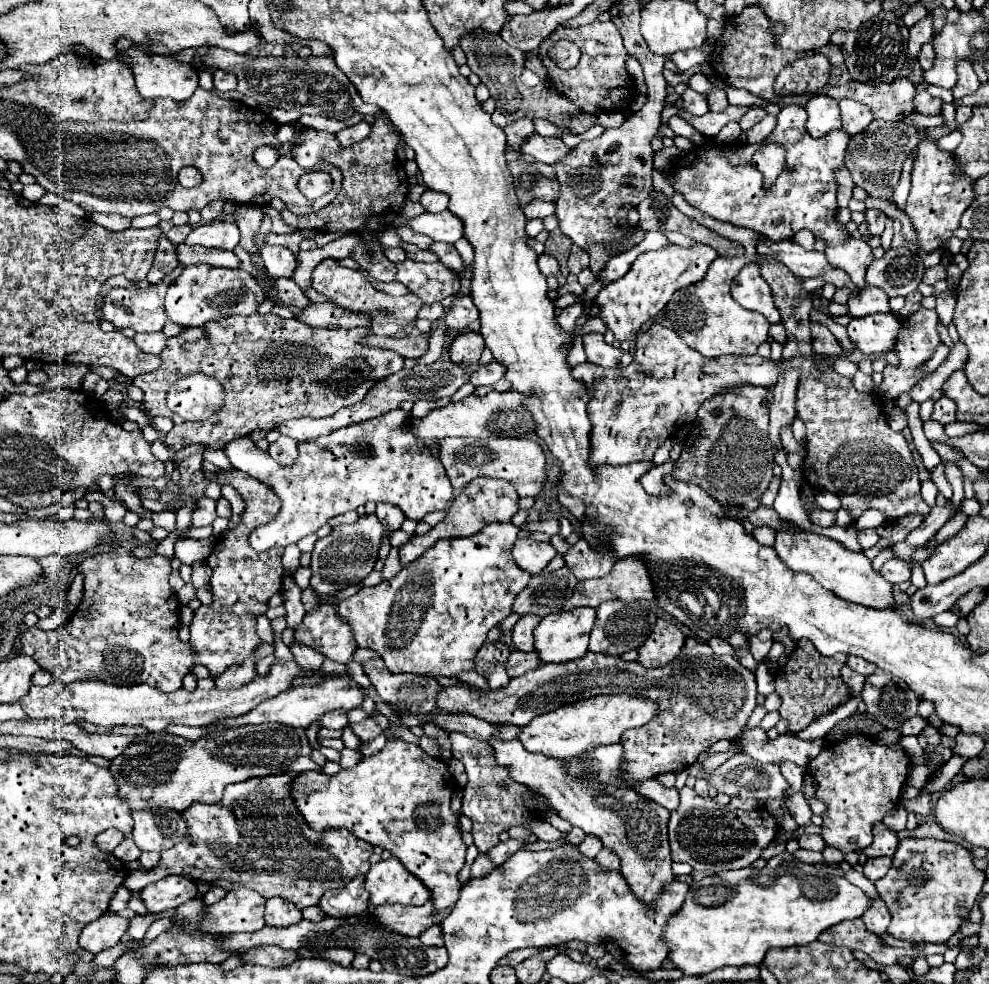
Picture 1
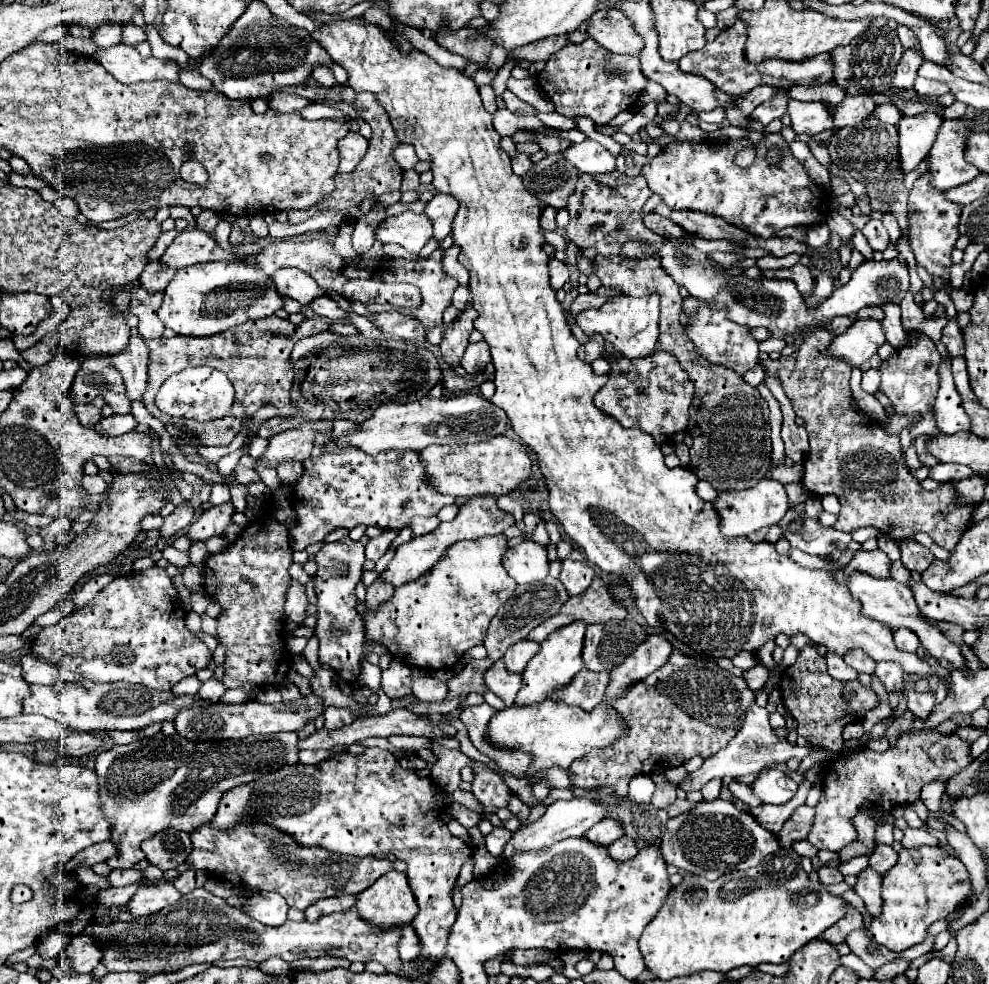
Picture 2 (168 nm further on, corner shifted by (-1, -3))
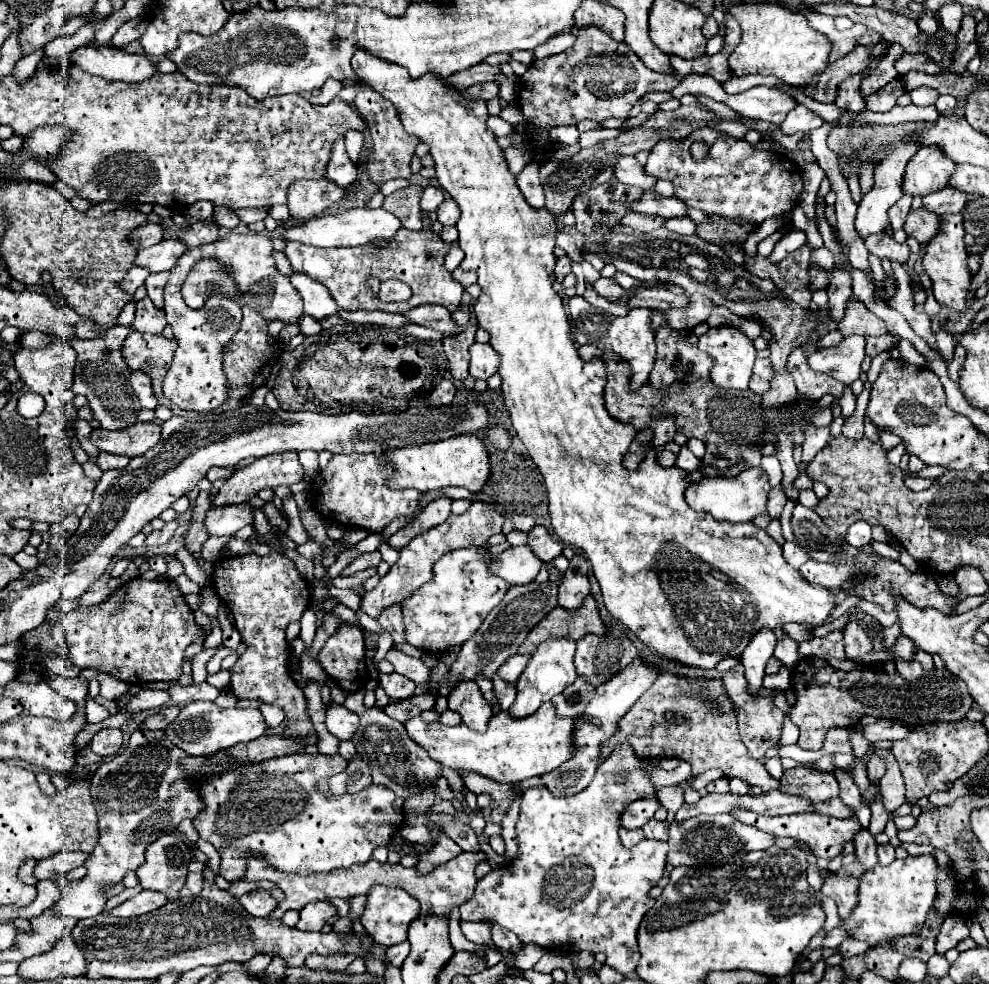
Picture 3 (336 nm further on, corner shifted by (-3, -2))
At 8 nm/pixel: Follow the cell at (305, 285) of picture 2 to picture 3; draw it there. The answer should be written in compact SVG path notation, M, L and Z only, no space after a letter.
M294 273L290 277L290 281L300 291L302 299L304 299L304 311L310 317L314 317L316 321L322 321L322 319L338 313L338 305L332 299L330 291L324 289L324 285L320 285L318 281L312 281L312 277L308 277L304 273Z

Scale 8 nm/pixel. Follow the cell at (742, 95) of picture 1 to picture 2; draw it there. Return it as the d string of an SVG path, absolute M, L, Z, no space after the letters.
M790 98L788 114L792 118L792 128L798 134L816 136L834 126L834 116L824 102L800 102Z

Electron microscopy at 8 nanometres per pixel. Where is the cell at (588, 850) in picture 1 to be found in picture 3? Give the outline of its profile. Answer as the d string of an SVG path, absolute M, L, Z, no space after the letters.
M652 797L652 799L640 799L640 801L634 801L626 807L622 819L620 819L620 827L626 827L626 829L640 829L642 825L646 825L656 809L660 807L660 801L658 797Z

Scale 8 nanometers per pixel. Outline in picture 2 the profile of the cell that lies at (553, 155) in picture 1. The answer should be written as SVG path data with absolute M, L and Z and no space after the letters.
M584 140L582 144L574 144L560 152L570 164L586 174L596 172L614 172L616 170L616 156L612 156L602 144L594 140Z

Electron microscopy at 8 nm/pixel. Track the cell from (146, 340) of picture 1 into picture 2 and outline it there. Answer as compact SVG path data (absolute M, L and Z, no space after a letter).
M136 336L136 338L130 338L126 352L110 356L110 364L122 374L126 394L130 400L142 398L142 394L146 390L148 354L150 354L150 350L148 350L144 338Z

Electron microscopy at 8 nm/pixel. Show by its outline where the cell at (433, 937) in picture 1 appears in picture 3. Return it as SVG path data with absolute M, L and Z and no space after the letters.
M404 941L404 943L400 943L400 945L394 945L394 947L386 949L386 959L388 959L390 965L400 967L408 953L410 953L410 945L408 945L408 941Z

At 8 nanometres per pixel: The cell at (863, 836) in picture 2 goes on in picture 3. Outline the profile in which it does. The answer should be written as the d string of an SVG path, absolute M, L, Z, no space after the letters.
M732 809L730 815L744 823L744 825L756 825L758 829L766 831L766 833L772 833L772 835L780 835L780 837L792 837L792 839L798 839L798 841L804 841L812 853L818 857L818 859L834 859L842 853L842 847L846 841L854 839L854 835L860 831L860 823L856 817L848 817L848 819L836 819L836 817L826 817L826 815L820 815L820 813L800 813L800 815L778 815L778 817L770 817L770 815L758 815L758 813L752 813L748 809Z

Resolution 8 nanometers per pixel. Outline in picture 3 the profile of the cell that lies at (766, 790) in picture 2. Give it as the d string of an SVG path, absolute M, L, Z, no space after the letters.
M802 765L790 769L790 773L792 775L784 773L784 777L782 777L780 791L784 791L784 793L802 795L802 797L808 797L814 803L838 797L838 793L840 793L838 781L832 773L808 769L808 767L802 767Z

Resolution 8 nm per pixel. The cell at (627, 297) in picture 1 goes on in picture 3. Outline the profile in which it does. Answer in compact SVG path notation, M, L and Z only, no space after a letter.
M576 295L568 301L568 311L570 311L570 325L572 325L576 345L596 345L602 351L616 353L630 367L630 387L638 391L642 385L646 385L654 365L654 357L656 357L654 331L650 325L650 315L652 315L650 309L644 309L644 307L632 309L626 317L616 317L616 319L600 317L598 309L586 303L584 297Z

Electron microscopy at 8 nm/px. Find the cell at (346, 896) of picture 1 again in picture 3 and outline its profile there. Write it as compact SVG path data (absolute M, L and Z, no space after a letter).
M316 901L308 903L300 911L300 921L296 923L296 929L300 931L320 931L328 919L332 919L336 913L336 907L332 907L326 901Z

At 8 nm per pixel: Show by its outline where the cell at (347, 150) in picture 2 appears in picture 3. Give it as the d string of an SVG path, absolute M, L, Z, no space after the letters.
M338 139L334 143L334 149L332 149L332 157L328 161L328 169L326 169L326 175L324 175L328 181L334 181L336 185L340 185L342 189L350 187L356 177L358 177L358 171L356 171L356 165L350 161L348 153L346 153L346 147L344 147L344 139Z

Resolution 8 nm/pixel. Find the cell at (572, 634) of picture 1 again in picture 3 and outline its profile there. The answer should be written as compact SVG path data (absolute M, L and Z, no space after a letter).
M548 639L542 645L538 645L536 653L530 657L528 667L524 669L524 673L516 683L516 699L508 709L510 717L522 719L532 715L542 703L550 701L554 695L560 695L568 685L576 681L578 675L574 667L574 649L576 649L576 643L568 639Z

